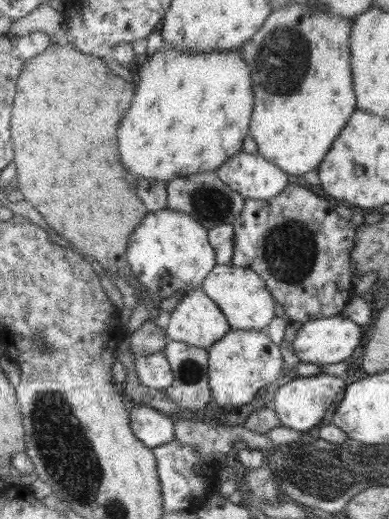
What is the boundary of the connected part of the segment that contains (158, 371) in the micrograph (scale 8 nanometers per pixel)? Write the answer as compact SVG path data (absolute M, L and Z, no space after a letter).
M156 353L133 359L139 381L156 390L167 389L173 383L173 370L164 354Z

